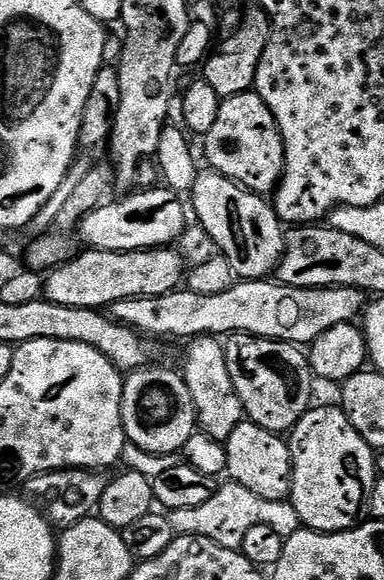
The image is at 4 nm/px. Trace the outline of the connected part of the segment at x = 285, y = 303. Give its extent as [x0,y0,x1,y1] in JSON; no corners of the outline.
[109,280,368,344]

